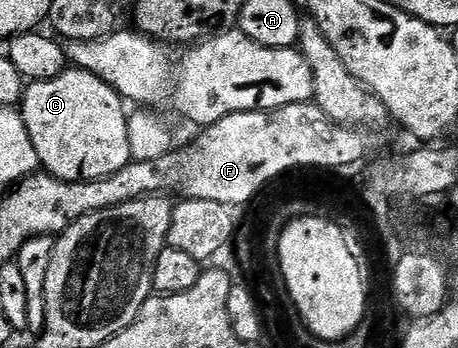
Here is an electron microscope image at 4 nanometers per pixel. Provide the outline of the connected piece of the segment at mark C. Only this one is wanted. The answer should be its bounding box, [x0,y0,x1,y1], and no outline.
[20,67,131,180]

